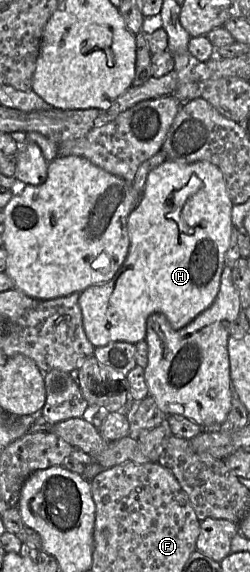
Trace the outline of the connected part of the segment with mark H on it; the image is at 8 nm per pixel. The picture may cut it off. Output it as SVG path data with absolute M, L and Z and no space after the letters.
M167 159L148 173L140 200L127 219L130 247L123 266L111 280L80 292L84 330L95 348L115 341L136 344L145 340L146 322L153 313L162 313L174 329L182 329L212 305L233 230L233 206L223 173L208 161L179 163Z

